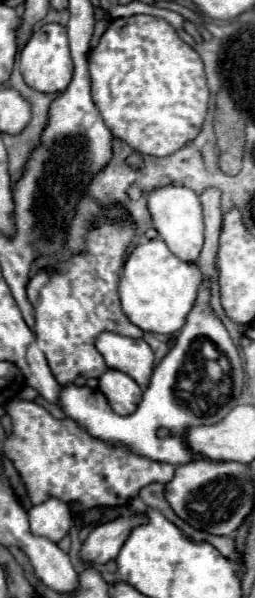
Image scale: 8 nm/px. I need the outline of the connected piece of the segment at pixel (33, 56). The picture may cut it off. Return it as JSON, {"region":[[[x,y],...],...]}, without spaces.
{"region":[[[47,23],[41,29],[37,29],[33,33],[33,37],[29,39],[29,43],[21,51],[19,69],[23,73],[25,83],[41,93],[65,91],[73,77],[73,61],[71,61],[71,53],[69,53],[67,29],[59,23]]]}

